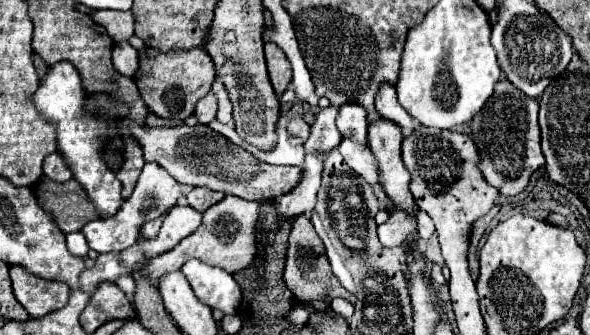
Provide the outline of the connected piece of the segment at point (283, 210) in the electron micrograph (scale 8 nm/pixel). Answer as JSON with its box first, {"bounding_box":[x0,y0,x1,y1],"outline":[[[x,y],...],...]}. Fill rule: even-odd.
{"bounding_box":[276,156,324,220],"outline":[[[306,156],[304,176],[302,176],[300,184],[278,200],[276,210],[282,220],[296,218],[296,216],[302,216],[302,214],[308,214],[314,210],[316,192],[320,188],[322,166],[324,166],[324,156]]]}

